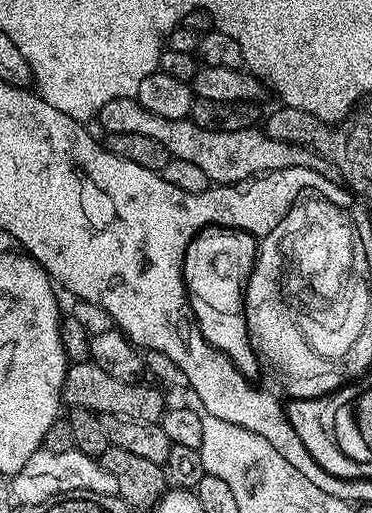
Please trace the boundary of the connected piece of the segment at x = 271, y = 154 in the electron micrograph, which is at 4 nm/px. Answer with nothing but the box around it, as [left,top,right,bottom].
[96,97,342,184]

